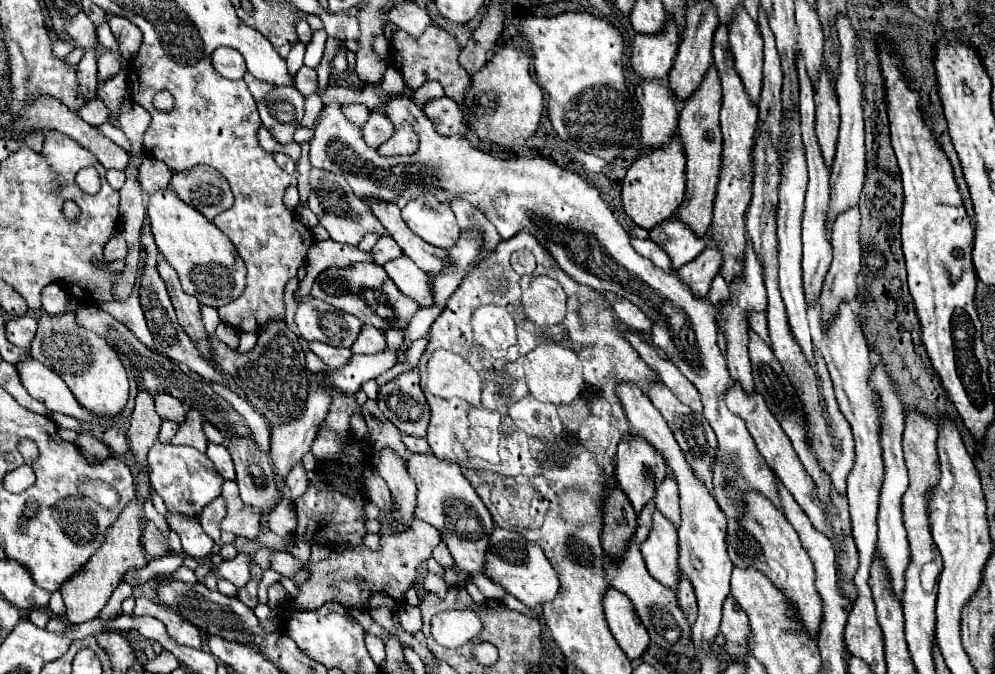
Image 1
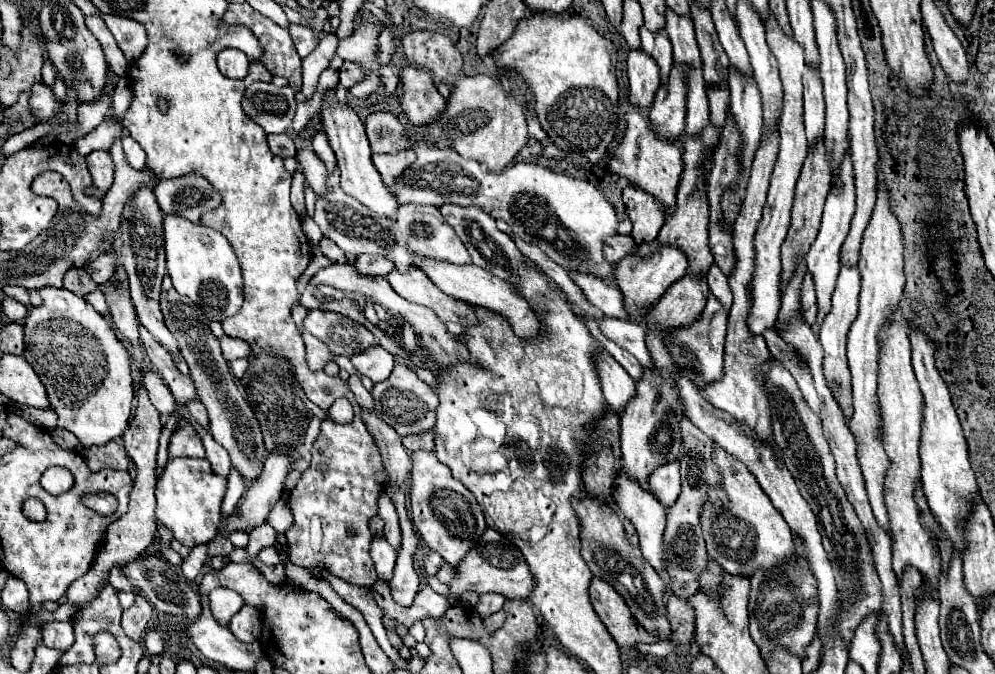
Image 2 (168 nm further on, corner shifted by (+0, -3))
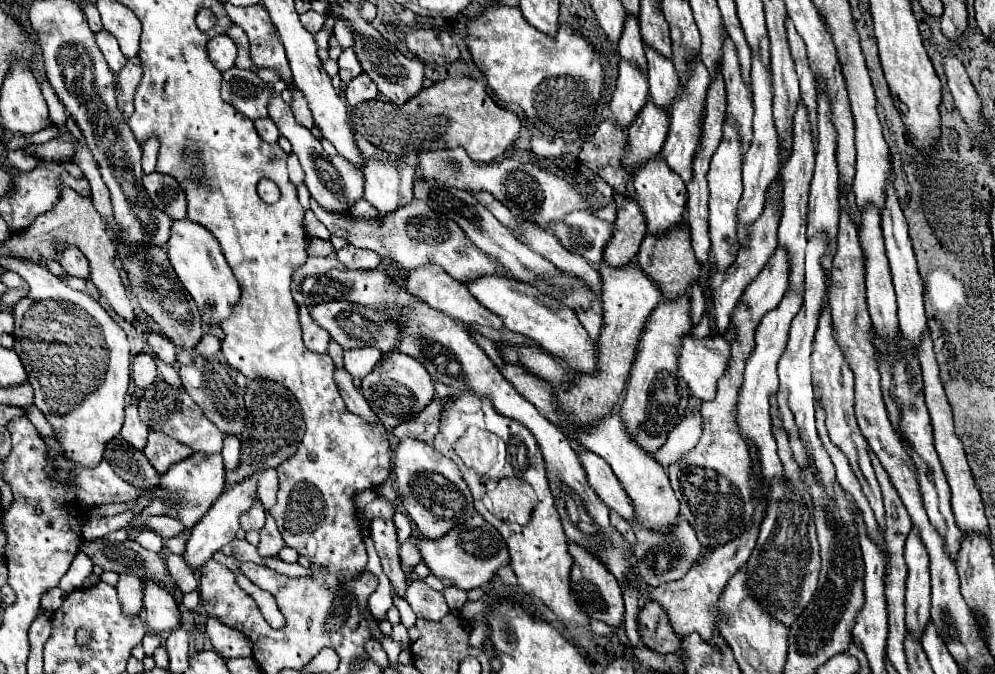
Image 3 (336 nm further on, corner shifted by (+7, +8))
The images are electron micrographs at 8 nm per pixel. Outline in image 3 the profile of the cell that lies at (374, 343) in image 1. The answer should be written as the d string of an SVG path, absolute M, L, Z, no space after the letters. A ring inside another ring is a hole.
M364 347L364 349L350 349L344 353L344 369L352 375L352 377L360 377L364 379L374 365L380 361L382 353L374 347Z

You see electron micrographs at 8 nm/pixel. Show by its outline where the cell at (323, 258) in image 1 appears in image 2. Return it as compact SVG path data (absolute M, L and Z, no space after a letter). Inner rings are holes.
M323 238L321 244L319 244L323 256L331 262L331 264L347 264L347 258L345 254L339 250L339 246L335 246L333 242L329 242L329 238Z

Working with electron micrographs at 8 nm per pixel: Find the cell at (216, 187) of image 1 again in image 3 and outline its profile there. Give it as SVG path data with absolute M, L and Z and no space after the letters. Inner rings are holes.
M150 173L144 175L142 183L160 211L170 215L170 219L186 219L186 195L176 179L160 173Z

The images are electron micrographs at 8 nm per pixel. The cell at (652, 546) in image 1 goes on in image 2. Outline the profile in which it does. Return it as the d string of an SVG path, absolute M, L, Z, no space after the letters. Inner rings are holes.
M621 474L617 478L615 484L615 494L613 494L613 502L619 506L619 510L627 516L627 520L633 522L637 534L639 534L639 546L643 552L643 558L661 574L665 572L665 544L663 544L663 532L665 532L665 524L667 524L667 512L665 508L659 504L659 500L643 490L637 482L629 480L625 474Z

